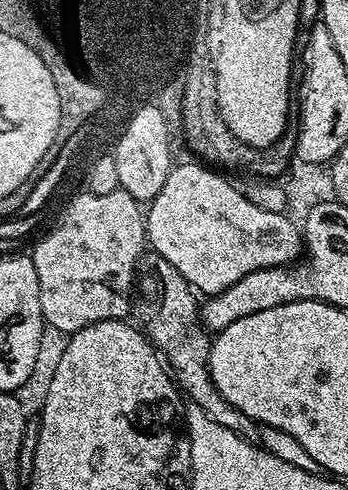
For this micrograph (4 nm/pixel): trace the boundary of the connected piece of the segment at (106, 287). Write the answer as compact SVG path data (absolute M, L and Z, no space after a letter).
M122 188L113 190L111 194L93 194L86 190L80 191L80 196L75 196L67 204L63 217L56 222L55 228L51 228L35 244L35 249L29 252L33 266L37 270L37 286L39 287L39 301L41 302L41 314L44 325L55 326L68 334L81 330L85 326L93 326L93 322L105 322L106 320L121 320L126 317L133 308L133 289L137 284L137 269L145 255L147 244L147 226L145 212L140 201L133 199Z

